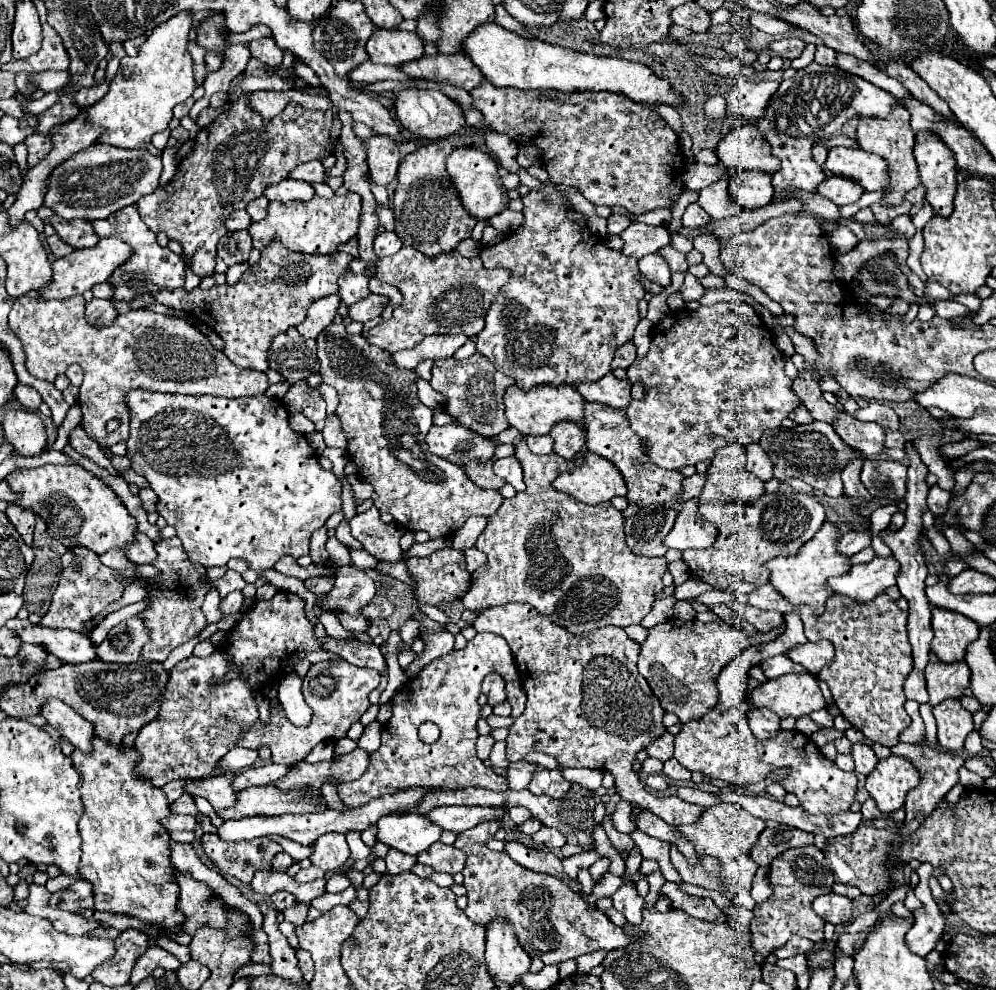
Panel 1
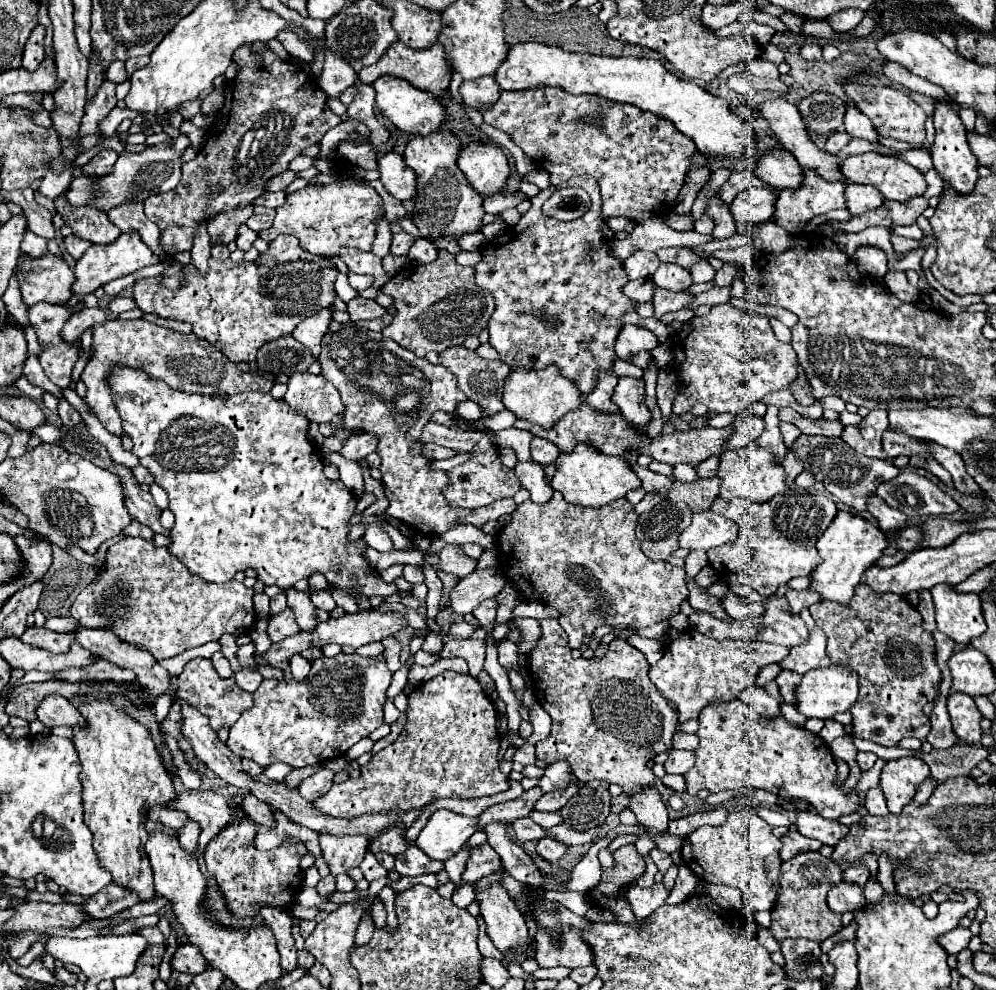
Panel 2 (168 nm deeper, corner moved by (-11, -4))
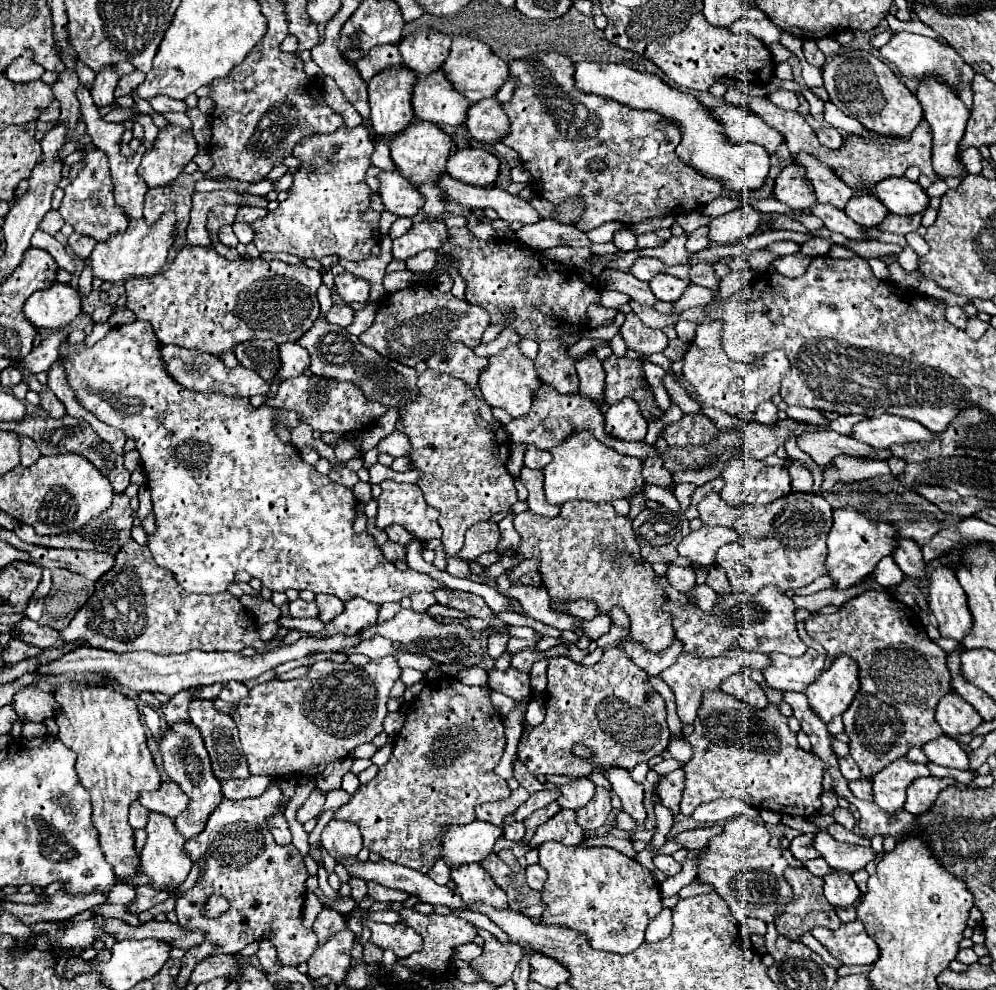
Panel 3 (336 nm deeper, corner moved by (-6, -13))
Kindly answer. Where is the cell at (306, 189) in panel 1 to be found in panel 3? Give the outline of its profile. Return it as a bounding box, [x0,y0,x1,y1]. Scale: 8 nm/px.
[235,206,267,224]

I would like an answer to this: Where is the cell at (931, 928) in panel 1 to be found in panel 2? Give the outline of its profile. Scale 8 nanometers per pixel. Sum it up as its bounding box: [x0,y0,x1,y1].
[938,927,972,955]

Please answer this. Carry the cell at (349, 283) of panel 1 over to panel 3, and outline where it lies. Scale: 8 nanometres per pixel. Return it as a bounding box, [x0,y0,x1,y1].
[335,272,369,304]

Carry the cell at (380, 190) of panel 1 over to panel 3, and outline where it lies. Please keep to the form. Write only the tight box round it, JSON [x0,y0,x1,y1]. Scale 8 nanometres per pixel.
[406,250,437,272]

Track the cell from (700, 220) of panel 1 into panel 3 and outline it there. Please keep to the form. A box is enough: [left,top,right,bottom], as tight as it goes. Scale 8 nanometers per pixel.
[685,226,711,252]

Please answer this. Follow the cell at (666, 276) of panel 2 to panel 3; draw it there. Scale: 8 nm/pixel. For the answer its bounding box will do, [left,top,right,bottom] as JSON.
[649,274,689,302]

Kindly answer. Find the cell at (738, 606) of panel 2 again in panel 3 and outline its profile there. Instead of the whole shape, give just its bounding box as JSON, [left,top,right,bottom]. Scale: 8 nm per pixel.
[689,584,717,612]

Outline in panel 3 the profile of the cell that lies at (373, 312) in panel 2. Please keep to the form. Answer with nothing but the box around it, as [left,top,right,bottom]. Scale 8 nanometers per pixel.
[325,304,353,326]

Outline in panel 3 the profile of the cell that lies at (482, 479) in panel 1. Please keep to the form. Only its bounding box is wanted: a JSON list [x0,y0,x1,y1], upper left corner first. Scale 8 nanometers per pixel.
[399,370,517,578]

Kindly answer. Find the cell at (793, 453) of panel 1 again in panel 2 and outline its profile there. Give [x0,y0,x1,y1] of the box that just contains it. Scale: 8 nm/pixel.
[790,435,900,511]

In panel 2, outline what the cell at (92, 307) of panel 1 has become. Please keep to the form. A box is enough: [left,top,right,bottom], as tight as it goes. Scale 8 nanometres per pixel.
[62,307,108,341]

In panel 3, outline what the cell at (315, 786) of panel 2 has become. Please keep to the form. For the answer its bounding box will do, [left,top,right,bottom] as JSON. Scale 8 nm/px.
[297,790,325,824]

